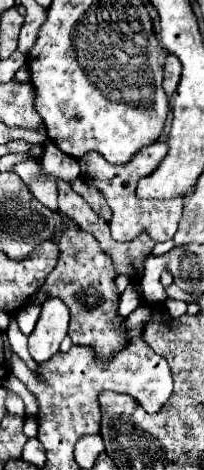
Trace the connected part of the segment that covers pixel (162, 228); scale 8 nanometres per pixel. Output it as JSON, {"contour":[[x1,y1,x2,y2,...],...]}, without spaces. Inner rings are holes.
{"contour":[[155,140,153,144,141,148,141,152,137,152,137,156,133,156,133,160,129,160,129,164,119,164,119,166,109,164,97,152,89,152,81,158,81,164,83,164,81,176,85,178,87,184,97,186,103,192,103,196,107,198,109,208,113,210,113,218,109,222,113,240,129,242,143,232,149,234,149,238,153,238,153,242,165,242,165,240,175,236,177,222,179,222,181,210,183,210,183,200,181,198,179,200,169,200,169,202,137,202,137,198,135,198,137,180,141,176,151,174,157,168,157,164,163,160,165,154,167,154,167,144]]}

